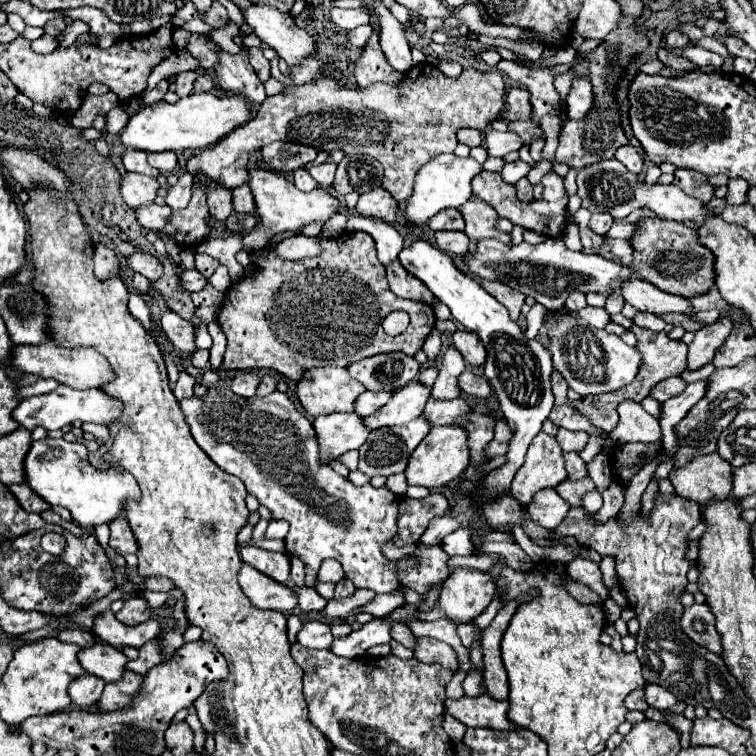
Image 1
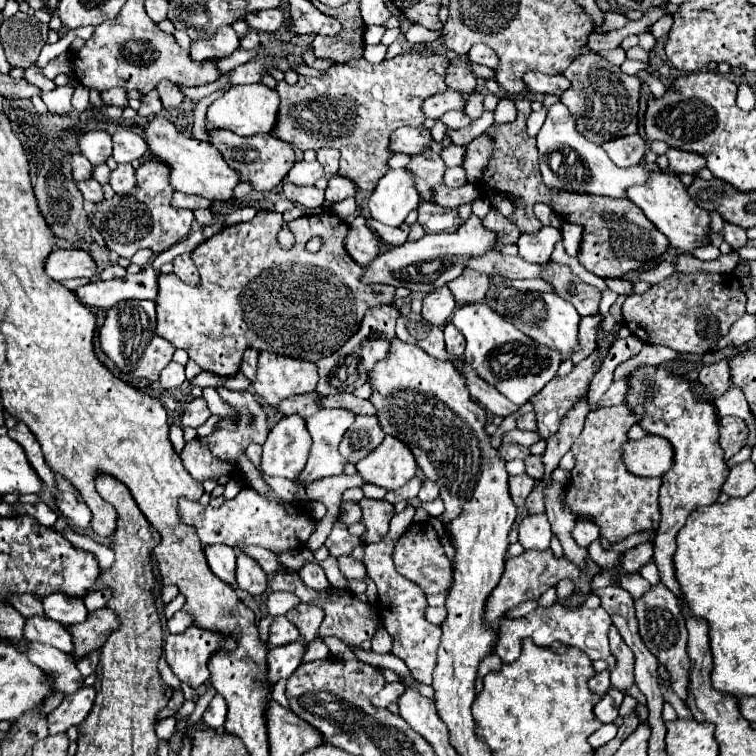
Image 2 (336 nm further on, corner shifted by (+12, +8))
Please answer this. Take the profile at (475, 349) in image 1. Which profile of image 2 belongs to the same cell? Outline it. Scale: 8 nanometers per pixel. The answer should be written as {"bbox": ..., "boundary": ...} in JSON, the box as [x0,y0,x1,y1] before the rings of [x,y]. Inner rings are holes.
{"bbox":[444,321,464,359],"boundary":[[[452,321],[444,325],[444,337],[446,337],[446,351],[452,357],[460,359],[464,355],[464,335],[452,325]]]}

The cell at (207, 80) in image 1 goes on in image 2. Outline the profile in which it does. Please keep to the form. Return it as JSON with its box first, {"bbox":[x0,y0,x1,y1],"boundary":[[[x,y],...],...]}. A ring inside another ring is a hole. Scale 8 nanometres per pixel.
{"bbox":[156,81,184,109],"boundary":[[[160,81],[160,85],[156,87],[158,93],[160,93],[160,99],[162,99],[162,105],[168,109],[168,107],[178,107],[184,99],[184,93],[180,91],[178,85],[174,85],[172,81]]]}

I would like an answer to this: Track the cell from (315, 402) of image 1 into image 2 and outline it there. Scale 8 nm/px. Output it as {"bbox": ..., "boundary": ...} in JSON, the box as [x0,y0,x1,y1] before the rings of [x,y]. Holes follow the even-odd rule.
{"bbox":[252,351,320,407],"boundary":[[[262,351],[258,359],[258,377],[252,387],[256,395],[276,407],[290,395],[314,391],[318,379],[320,375],[314,363]]]}

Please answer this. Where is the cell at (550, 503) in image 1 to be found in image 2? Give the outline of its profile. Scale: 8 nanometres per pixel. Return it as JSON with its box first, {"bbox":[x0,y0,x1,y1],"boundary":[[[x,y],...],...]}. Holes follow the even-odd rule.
{"bbox":[510,473,536,509],"boundary":[[[526,473],[516,475],[516,477],[510,477],[510,495],[512,495],[514,503],[516,503],[520,509],[524,509],[526,497],[532,493],[534,485],[536,485],[536,481],[534,481],[532,477],[528,477]]]}

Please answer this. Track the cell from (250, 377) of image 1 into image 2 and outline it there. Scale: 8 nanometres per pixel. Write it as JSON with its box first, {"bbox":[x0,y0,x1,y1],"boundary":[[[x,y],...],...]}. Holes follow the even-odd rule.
{"bbox":[180,397,210,427],"boundary":[[[198,397],[198,399],[192,399],[192,401],[186,405],[186,411],[184,411],[184,415],[182,415],[180,425],[182,425],[182,427],[198,427],[198,425],[202,425],[208,417],[210,417],[208,405],[206,405],[204,397]]]}

